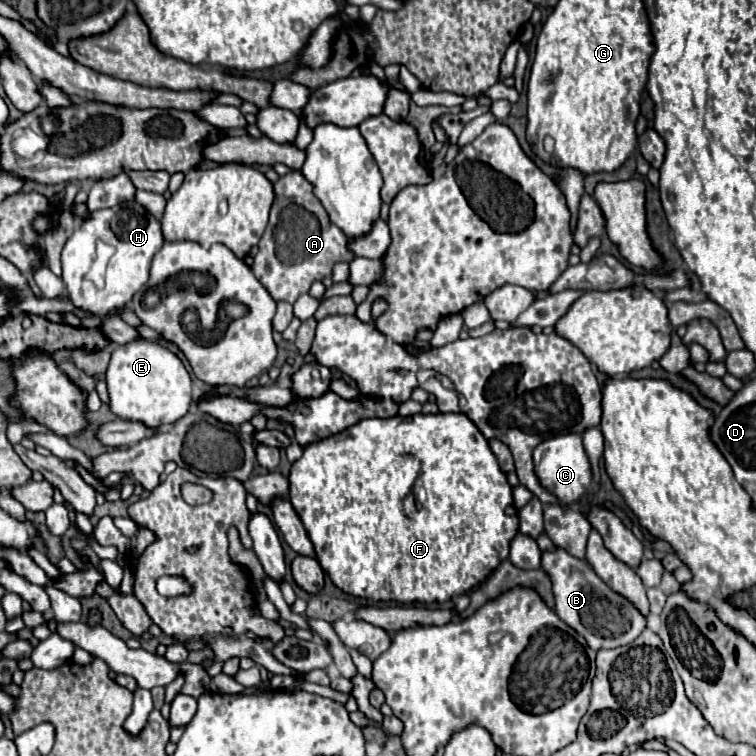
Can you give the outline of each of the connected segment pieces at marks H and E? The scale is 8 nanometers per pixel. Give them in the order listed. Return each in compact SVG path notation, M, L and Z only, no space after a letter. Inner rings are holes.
M120 202L118 206L104 208L92 212L68 238L62 250L62 280L68 288L68 298L74 306L88 310L92 314L106 314L114 308L120 308L132 300L132 296L148 282L148 268L150 260L164 244L160 220L150 214L144 206L134 202ZM101 241L112 244L116 254L110 258L108 280L104 288L96 288L90 280L86 279L97 256L97 243Z
M136 338L112 352L106 384L110 392L110 410L120 418L140 420L150 428L178 422L192 402L192 378L182 360L172 350L146 338Z

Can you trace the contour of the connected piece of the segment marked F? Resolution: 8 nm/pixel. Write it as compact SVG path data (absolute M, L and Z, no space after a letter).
M464 414L364 420L336 436L306 446L302 458L292 464L288 481L288 498L318 558L296 556L292 562L294 582L310 594L322 590L324 570L334 586L364 600L446 602L468 592L496 570L508 558L510 542L518 534L518 516L504 514L506 506L512 504L512 486L500 470L488 440Z

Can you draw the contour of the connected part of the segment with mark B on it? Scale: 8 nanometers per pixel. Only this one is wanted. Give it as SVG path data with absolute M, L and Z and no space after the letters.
M556 546L554 550L542 552L542 570L552 582L556 614L562 618L562 622L584 636L592 650L626 646L646 628L646 616L628 598L622 598L622 594L610 590L610 586L606 586L606 582L594 574L594 568L584 558L574 558Z

